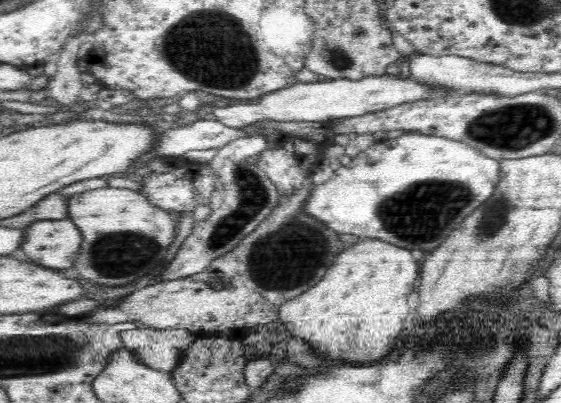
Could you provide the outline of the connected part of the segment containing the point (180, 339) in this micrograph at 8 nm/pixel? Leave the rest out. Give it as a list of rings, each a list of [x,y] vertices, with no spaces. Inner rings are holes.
[[[139,326],[121,332],[124,348],[134,352],[136,358],[149,368],[171,373],[183,360],[183,352],[197,339],[185,329],[157,330]]]

